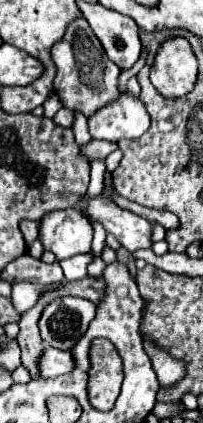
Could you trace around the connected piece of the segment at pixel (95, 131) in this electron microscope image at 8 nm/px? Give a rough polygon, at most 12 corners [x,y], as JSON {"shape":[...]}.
{"shape":[[145,52],[121,72],[121,96],[89,118],[95,140],[139,138],[149,128],[141,100],[125,84],[145,64]]}

